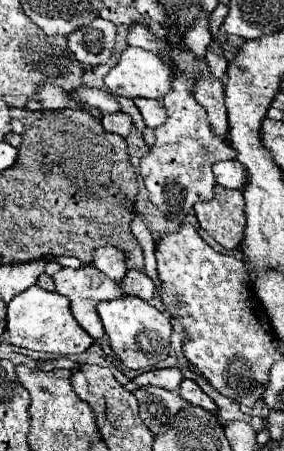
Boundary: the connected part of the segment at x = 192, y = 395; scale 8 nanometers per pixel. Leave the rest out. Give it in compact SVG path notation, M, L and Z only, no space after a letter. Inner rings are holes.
M184 379L184 381L182 381L182 385L180 385L180 395L182 395L188 403L192 403L192 405L200 405L200 407L212 411L212 413L218 411L216 403L214 403L192 379Z

